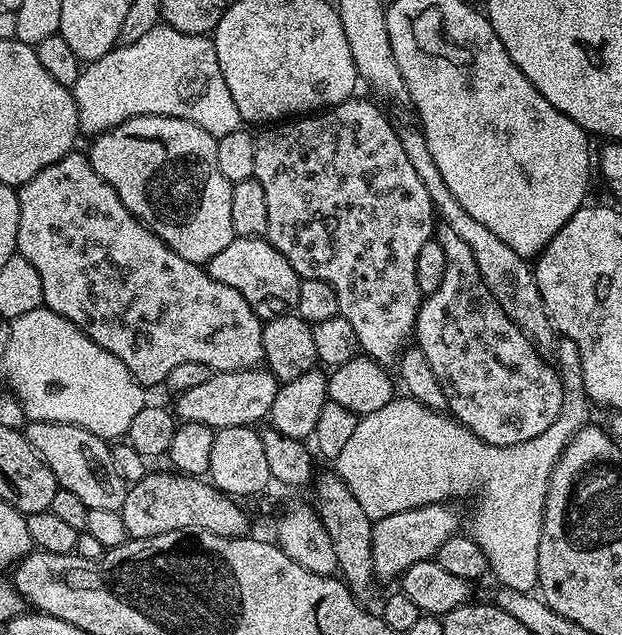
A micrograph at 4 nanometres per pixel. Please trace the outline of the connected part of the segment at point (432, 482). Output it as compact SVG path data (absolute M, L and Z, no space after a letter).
M574 382L574 385L565 389L566 397L562 403L560 414L556 418L556 422L552 422L552 426L548 426L548 430L544 430L544 434L536 434L536 438L528 438L528 442L520 442L512 446L492 446L488 442L484 442L480 438L476 438L476 434L472 434L472 430L465 428L459 420L455 420L453 415L446 412L437 412L428 406L424 406L416 400L409 398L395 398L388 402L388 406L380 406L380 410L372 410L372 414L361 417L356 426L356 430L352 433L352 438L345 443L336 459L336 471L338 477L348 486L348 490L352 490L356 502L360 502L364 514L368 514L370 520L379 520L380 518L388 518L388 514L400 514L400 510L412 510L420 506L428 506L429 504L440 504L443 502L455 502L461 496L474 496L478 492L478 505L474 508L474 517L470 520L469 535L473 536L474 541L480 546L480 550L484 550L486 555L486 563L489 571L494 572L494 576L498 579L497 583L503 588L511 588L517 592L534 592L538 586L538 555L540 554L540 530L542 529L542 519L544 518L544 502L548 494L548 482L552 470L556 466L556 462L560 458L560 454L568 446L575 434L587 423L586 420L590 416L592 406L586 399L586 392L582 389L581 383Z

